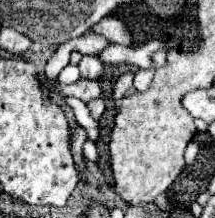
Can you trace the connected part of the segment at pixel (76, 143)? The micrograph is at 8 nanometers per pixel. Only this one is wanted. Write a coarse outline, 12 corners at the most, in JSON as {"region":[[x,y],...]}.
{"region":[[79,126],[71,138],[71,152],[81,164],[81,146],[87,132]]}

